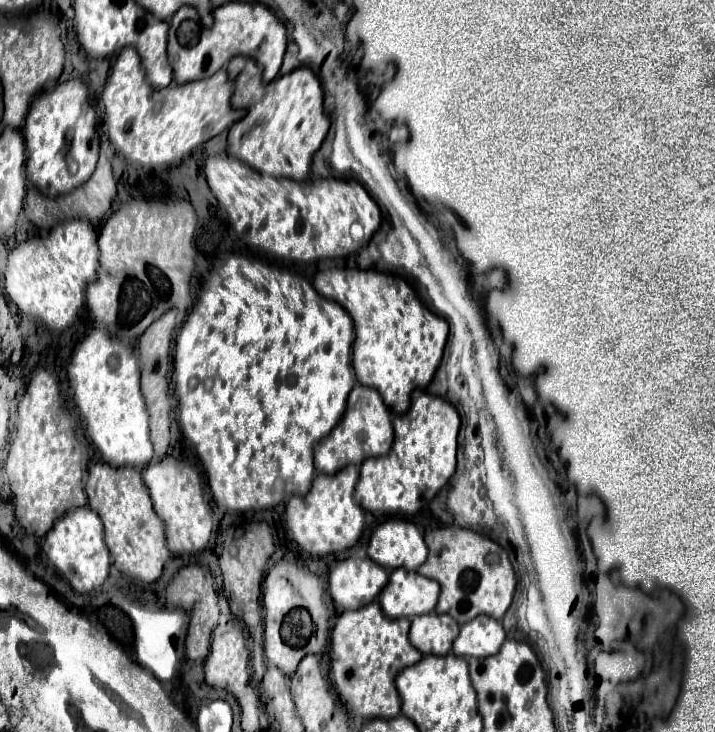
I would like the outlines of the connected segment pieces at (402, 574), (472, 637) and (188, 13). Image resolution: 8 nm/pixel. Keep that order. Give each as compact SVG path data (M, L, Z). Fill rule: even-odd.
M394 569L380 593L380 607L392 619L416 617L434 611L438 595L440 585L434 579L422 577L416 571Z
M478 615L460 627L452 649L460 657L488 657L500 649L504 639L506 635L500 621L490 615Z
M180 7L180 11L172 17L172 23L182 23L182 21L186 21L186 19L190 19L190 21L200 21L194 7Z

